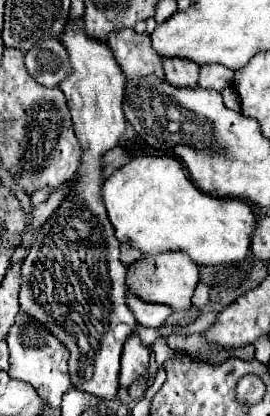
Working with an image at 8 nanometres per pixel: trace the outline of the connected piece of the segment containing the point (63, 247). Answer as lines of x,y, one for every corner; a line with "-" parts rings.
83,21
75,25
67,23
61,35
61,43
69,51
71,59
71,75
59,85
67,97
69,113
73,119
75,135
81,143
81,163
71,181
69,193
63,199
59,211
47,219
47,223
37,231
35,241
29,249
27,259
21,265
21,291
19,291
19,305
25,315
39,321
47,327
67,349
69,349
69,375
75,389
91,393
99,399
115,399
119,391
119,359
123,343
133,335
137,327
137,319
133,311
127,307
125,295
127,289
123,287
125,265
119,259
119,241
115,237
113,225
107,217
107,209
101,197
103,187
103,155
111,151
121,135
125,133
125,115
123,115
123,97
125,97
125,77
115,63
111,49
107,43
95,43
95,39
87,39
83,35

